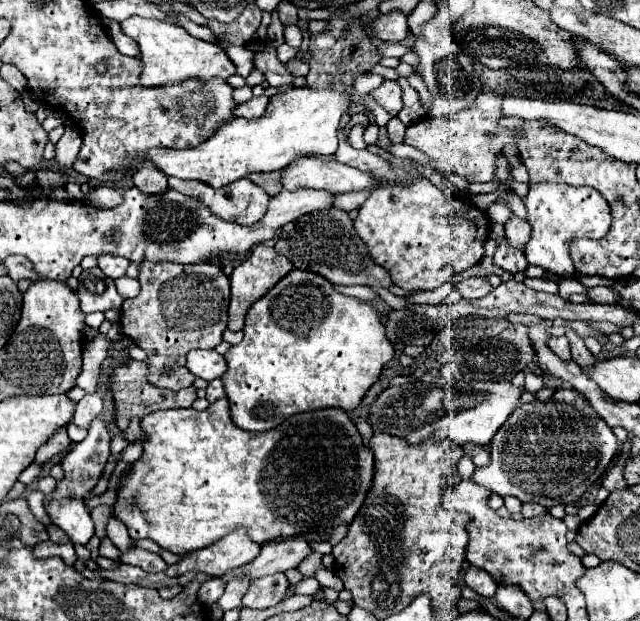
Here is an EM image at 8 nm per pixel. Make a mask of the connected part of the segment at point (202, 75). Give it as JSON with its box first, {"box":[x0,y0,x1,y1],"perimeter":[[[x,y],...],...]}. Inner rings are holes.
{"box":[121,16,237,88],"perimeter":[[[131,16],[121,22],[121,30],[139,44],[141,62],[143,62],[143,72],[141,72],[143,86],[157,88],[157,86],[167,86],[167,84],[181,84],[183,80],[189,80],[189,78],[199,78],[203,82],[211,78],[227,80],[229,76],[237,72],[235,64],[227,58],[221,46],[193,38],[187,30],[171,22]]]}

